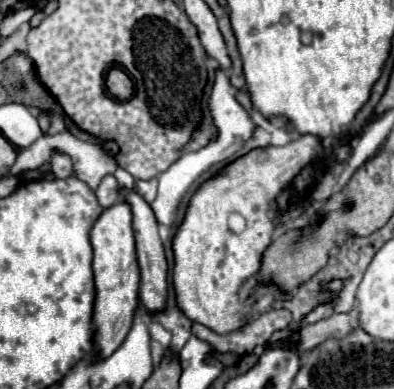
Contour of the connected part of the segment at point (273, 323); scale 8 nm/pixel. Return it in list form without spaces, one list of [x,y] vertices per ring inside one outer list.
[[[281,309],[281,311],[263,313],[259,319],[253,319],[253,321],[249,321],[249,325],[243,325],[241,329],[237,329],[237,333],[217,335],[199,323],[193,325],[193,333],[199,339],[211,343],[213,349],[217,349],[221,353],[231,351],[231,353],[247,355],[253,351],[255,345],[265,345],[275,331],[287,329],[289,323],[291,323],[291,313]]]

